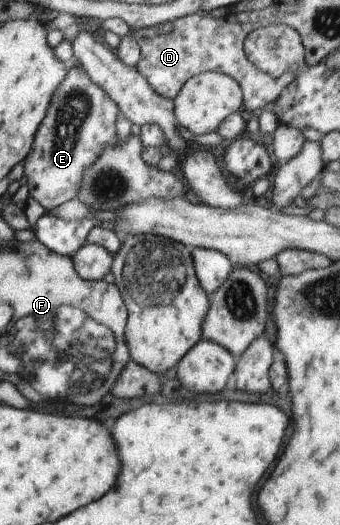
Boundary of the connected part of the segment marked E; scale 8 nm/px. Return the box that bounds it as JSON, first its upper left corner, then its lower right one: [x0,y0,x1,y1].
[24,67,119,212]

